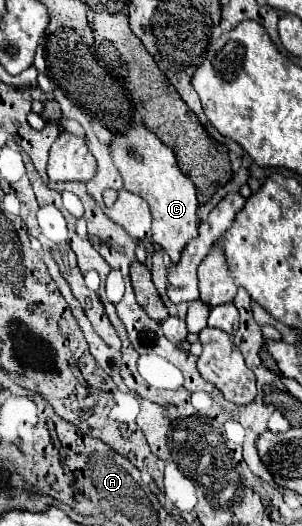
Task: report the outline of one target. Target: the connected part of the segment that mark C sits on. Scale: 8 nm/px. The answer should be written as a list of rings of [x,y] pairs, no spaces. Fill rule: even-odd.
[[[145,125],[131,127],[127,133],[113,133],[110,154],[115,167],[119,169],[125,189],[147,201],[153,215],[153,241],[161,245],[171,261],[179,261],[181,249],[189,239],[197,237],[197,197],[193,181],[177,167],[173,151],[161,143],[161,139]]]

